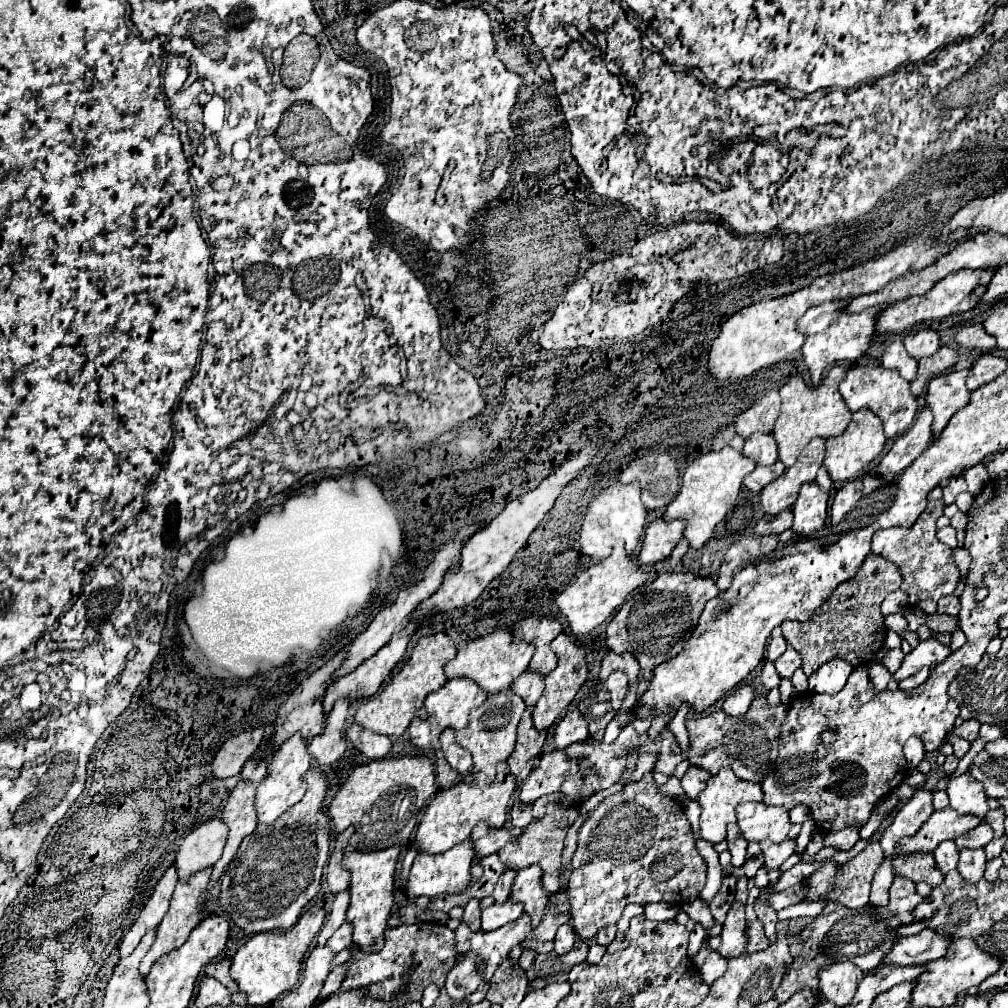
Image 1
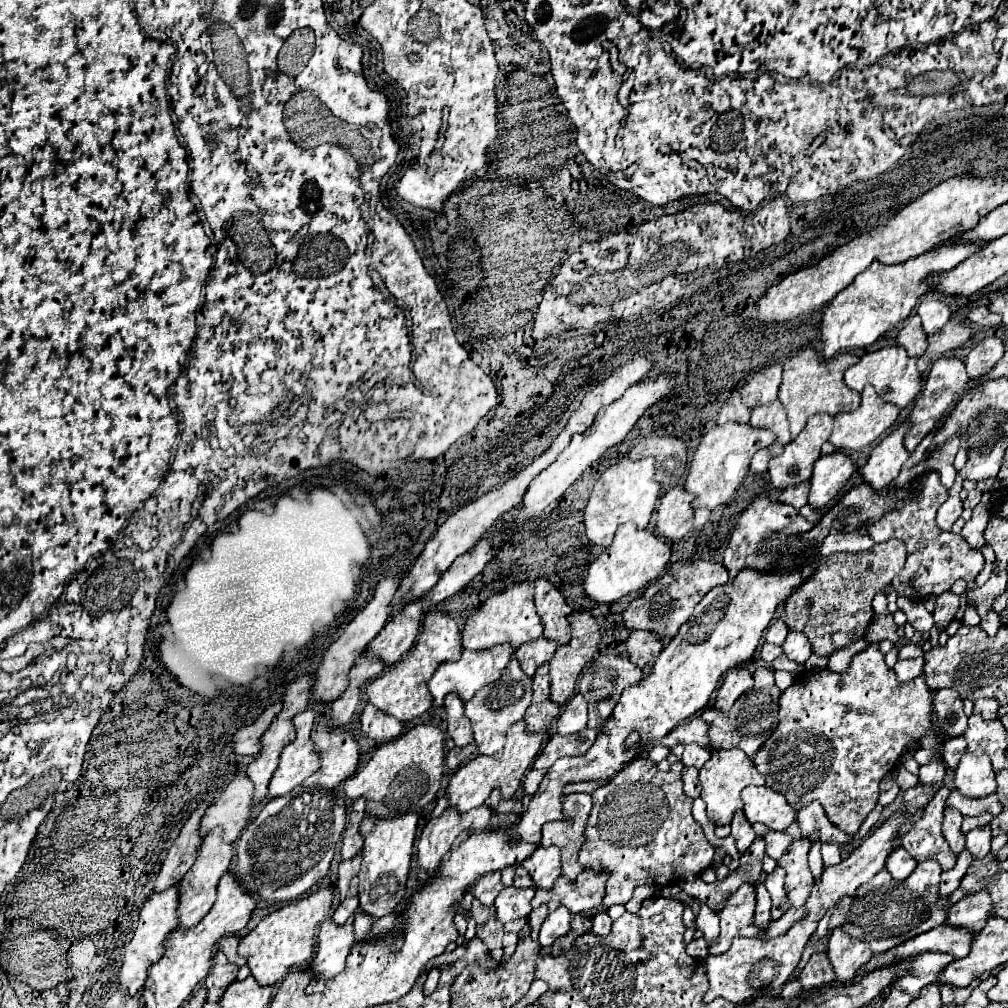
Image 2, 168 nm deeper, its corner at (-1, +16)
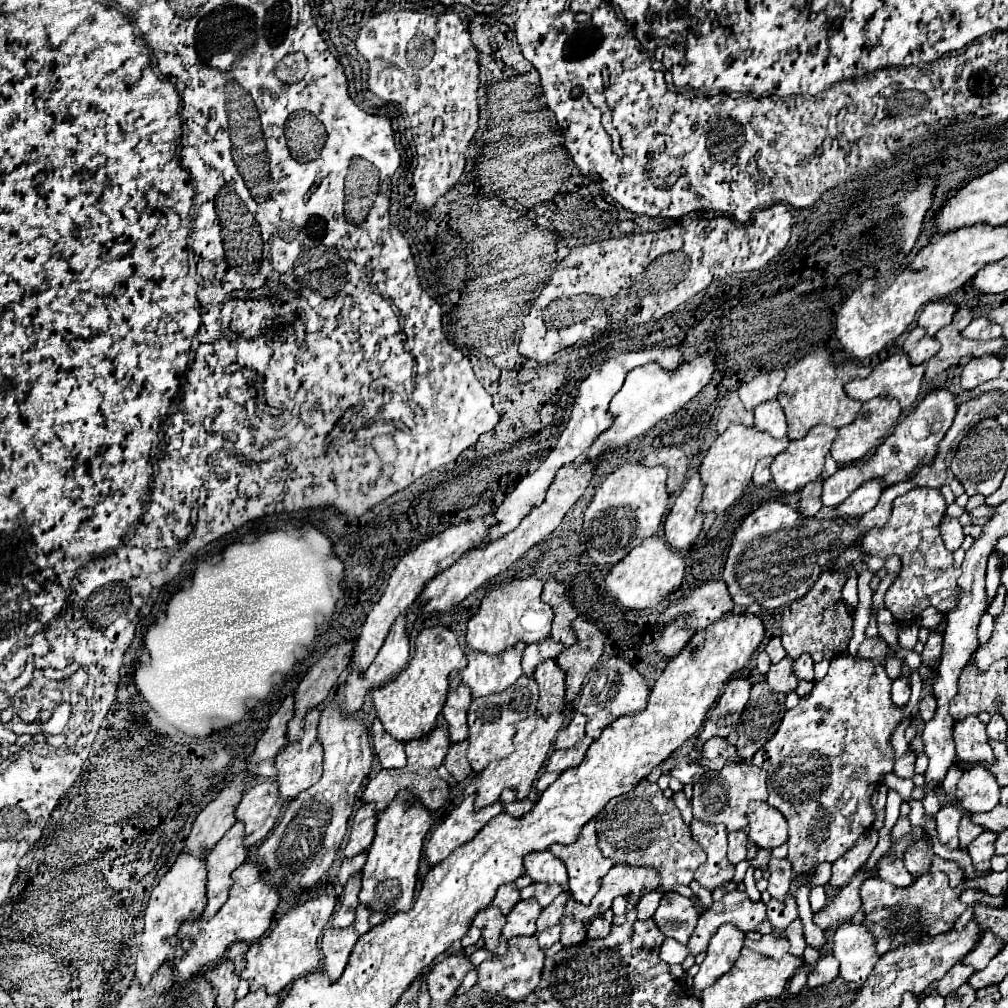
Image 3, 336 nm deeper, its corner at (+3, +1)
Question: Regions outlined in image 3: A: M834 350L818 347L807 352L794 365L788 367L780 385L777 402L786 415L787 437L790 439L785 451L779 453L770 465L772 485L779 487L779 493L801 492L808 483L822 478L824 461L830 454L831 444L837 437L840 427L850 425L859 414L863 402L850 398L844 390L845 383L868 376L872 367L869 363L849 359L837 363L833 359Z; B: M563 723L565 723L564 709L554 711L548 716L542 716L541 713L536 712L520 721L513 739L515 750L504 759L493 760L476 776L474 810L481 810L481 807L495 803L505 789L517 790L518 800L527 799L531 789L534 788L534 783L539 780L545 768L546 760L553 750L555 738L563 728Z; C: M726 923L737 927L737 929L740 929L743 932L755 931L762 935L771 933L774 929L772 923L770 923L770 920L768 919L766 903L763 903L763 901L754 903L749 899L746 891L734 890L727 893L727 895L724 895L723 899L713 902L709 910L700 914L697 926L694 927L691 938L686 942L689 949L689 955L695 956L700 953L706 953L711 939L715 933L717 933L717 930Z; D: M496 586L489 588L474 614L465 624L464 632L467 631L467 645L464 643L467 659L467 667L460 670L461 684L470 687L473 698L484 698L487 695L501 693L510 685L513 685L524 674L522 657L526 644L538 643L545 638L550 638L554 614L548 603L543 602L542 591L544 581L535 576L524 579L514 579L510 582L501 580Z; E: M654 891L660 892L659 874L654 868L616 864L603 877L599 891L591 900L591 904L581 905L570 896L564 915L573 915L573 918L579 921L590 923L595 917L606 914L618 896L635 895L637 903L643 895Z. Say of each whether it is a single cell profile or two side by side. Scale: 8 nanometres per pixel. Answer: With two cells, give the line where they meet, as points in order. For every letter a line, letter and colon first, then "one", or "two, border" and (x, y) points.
A: two, border (838, 429), (828, 424), (815, 424), (800, 438), (790, 440)
B: one
C: one
D: two, border (526, 643), (519, 641), (496, 654), (488, 654), (471, 648), (467, 649)
E: one

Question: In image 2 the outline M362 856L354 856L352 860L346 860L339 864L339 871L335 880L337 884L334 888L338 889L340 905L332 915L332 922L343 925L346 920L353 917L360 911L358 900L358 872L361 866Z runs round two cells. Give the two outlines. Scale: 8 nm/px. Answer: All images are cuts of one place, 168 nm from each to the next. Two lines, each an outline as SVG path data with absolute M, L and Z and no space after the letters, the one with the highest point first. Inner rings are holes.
M354 856L352 860L346 860L346 862L341 862L339 864L339 871L335 880L337 879L337 884L334 888L338 889L339 903L345 899L350 883L354 877L358 877L358 872L361 866L362 856Z
M354 877L349 885L345 899L336 908L332 915L332 922L335 924L343 925L346 920L353 917L355 913L360 911L358 900L358 877Z

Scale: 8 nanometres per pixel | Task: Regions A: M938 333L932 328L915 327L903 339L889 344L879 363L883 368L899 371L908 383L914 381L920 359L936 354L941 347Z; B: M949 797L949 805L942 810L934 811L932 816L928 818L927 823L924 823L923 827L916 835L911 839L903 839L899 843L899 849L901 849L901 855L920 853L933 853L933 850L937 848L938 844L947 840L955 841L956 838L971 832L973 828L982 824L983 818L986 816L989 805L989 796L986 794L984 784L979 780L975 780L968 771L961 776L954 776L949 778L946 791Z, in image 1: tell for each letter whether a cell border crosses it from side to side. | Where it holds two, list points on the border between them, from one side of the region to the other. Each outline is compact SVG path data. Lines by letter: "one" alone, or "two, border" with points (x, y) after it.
A: two, border (903, 339), (902, 342), (906, 350), (918, 361)
B: two, border (948, 805), (957, 812), (971, 813), (982, 818)

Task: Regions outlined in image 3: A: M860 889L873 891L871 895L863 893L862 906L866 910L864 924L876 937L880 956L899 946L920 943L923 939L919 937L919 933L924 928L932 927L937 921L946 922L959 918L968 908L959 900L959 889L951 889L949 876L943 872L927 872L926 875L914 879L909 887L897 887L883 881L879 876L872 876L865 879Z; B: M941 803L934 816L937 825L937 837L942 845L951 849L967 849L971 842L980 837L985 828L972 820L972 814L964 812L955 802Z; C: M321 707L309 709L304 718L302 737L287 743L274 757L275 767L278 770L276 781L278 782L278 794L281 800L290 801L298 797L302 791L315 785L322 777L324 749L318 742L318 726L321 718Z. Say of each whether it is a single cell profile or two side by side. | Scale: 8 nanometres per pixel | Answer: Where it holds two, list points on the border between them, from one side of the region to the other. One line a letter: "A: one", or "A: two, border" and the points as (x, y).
A: one
B: two, border (964, 812), (958, 822), (957, 835), (959, 846)
C: one

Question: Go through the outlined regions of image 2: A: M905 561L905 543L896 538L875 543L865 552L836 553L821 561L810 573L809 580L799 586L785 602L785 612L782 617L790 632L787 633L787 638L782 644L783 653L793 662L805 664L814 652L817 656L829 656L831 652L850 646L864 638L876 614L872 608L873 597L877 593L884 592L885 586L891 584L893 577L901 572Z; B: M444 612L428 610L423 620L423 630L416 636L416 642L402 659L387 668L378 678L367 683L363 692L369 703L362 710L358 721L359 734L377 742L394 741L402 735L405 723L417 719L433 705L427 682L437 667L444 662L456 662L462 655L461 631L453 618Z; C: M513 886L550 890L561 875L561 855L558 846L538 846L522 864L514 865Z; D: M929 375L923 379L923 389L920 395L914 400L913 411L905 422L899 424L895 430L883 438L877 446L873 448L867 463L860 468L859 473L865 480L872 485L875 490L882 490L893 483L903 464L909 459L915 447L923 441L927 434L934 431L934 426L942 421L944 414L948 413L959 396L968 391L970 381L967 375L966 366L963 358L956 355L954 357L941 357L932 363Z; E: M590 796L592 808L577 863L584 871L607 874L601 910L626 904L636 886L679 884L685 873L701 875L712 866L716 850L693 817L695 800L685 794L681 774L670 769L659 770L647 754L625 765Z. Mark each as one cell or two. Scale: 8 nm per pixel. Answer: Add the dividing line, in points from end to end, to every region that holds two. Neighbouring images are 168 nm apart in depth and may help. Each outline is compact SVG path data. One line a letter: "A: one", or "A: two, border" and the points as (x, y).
A: two, border (790, 631), (792, 629), (800, 631), (807, 638), (813, 652)
B: two, border (369, 703), (386, 715), (392, 715), (404, 723)
C: two, border (522, 864), (528, 875), (534, 886)
D: two, border (908, 419), (911, 422), (911, 426), (906, 431), (903, 442), (911, 452)
E: one

